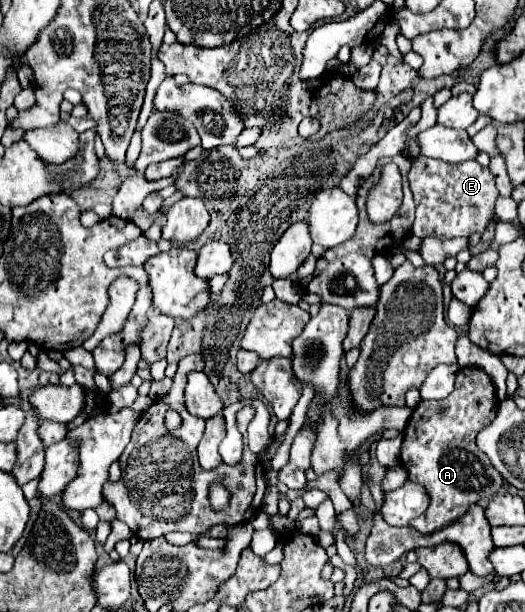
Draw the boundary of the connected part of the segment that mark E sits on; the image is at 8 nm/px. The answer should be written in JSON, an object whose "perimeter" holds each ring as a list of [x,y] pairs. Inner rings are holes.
{"perimeter":[[[416,156],[408,172],[408,182],[416,202],[416,220],[412,228],[414,236],[470,236],[474,232],[484,232],[488,222],[494,218],[494,202],[498,198],[498,188],[494,184],[492,172],[480,166],[476,160],[468,160],[462,164],[444,164],[442,160]]]}

